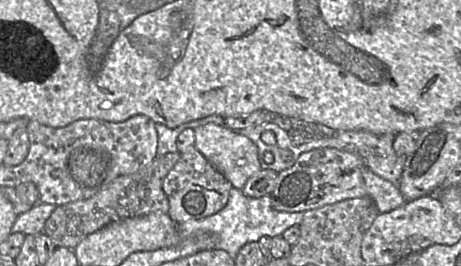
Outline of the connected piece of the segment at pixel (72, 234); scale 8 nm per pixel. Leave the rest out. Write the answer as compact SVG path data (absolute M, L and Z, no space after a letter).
M178 151L156 156L143 170L115 178L91 198L56 207L47 219L43 233L51 239L57 248L74 250L88 235L113 222L150 213L168 213L169 201L163 191L163 181L176 165L180 156Z

